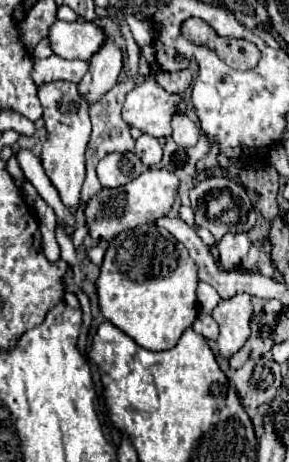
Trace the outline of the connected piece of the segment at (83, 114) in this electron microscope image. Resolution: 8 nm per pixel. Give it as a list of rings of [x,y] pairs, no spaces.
[[[52,82],[52,84],[40,84],[38,98],[44,108],[44,122],[48,130],[48,140],[42,146],[40,160],[44,164],[44,172],[48,172],[48,180],[52,180],[52,186],[58,190],[58,196],[62,204],[76,212],[80,208],[80,188],[86,176],[84,168],[84,150],[90,138],[90,116],[88,116],[88,104],[78,94],[76,84],[72,82]]]

